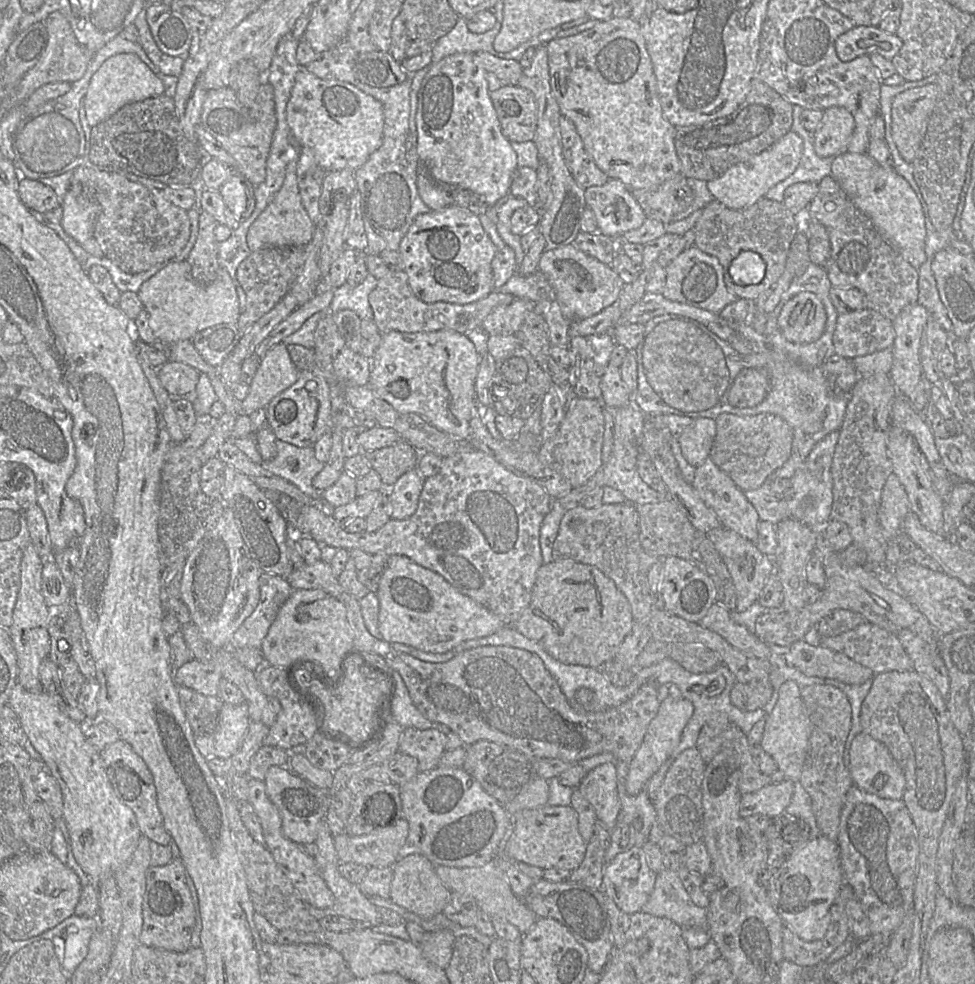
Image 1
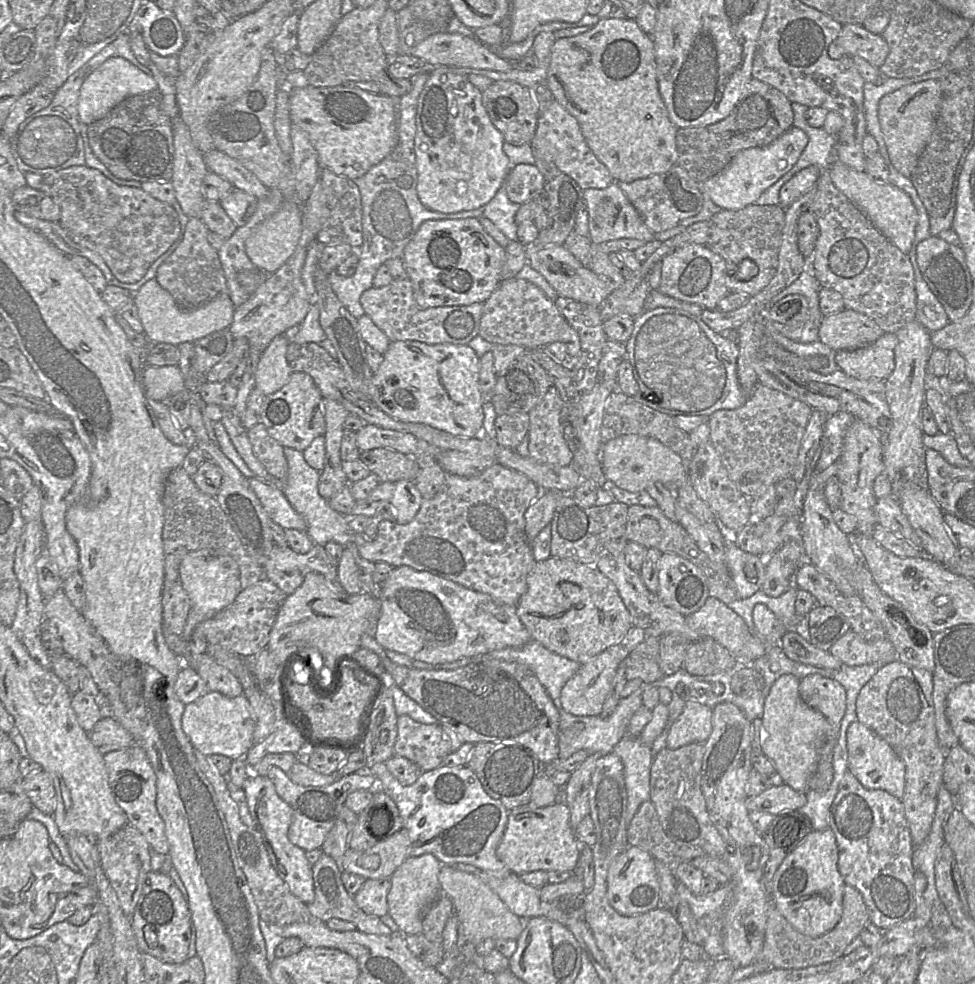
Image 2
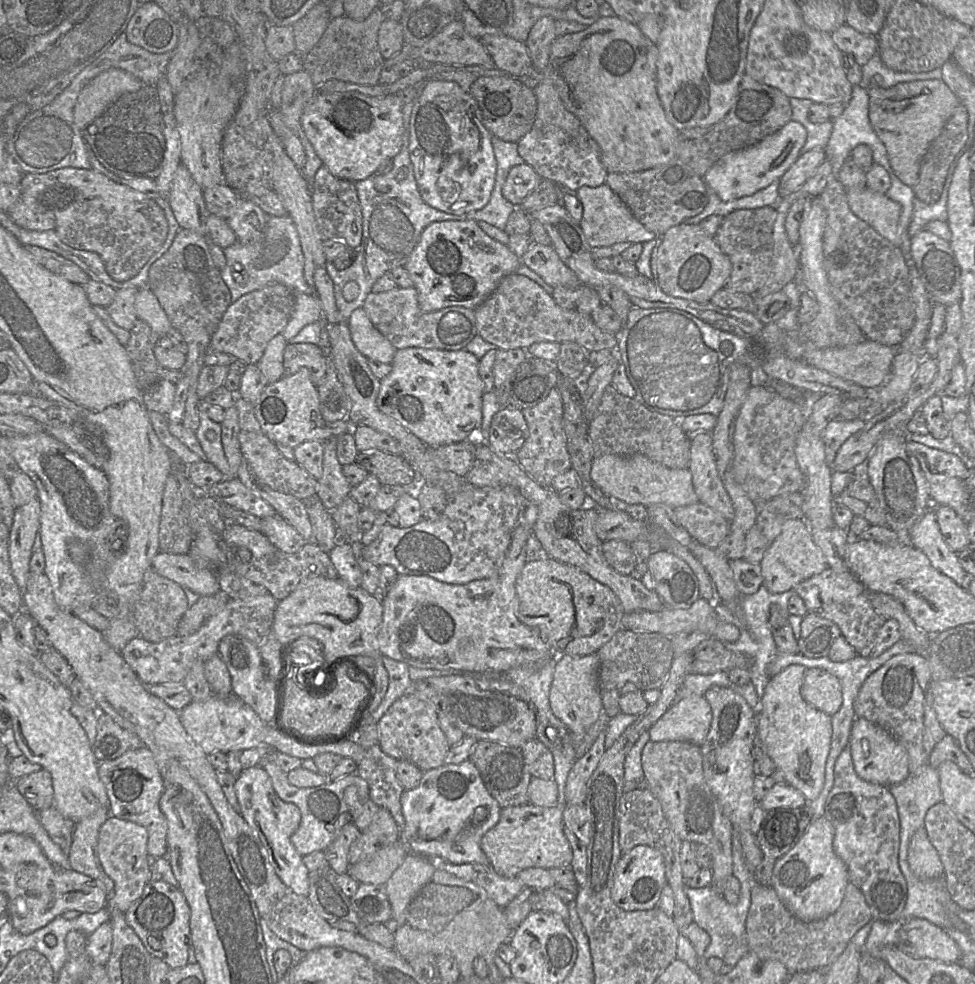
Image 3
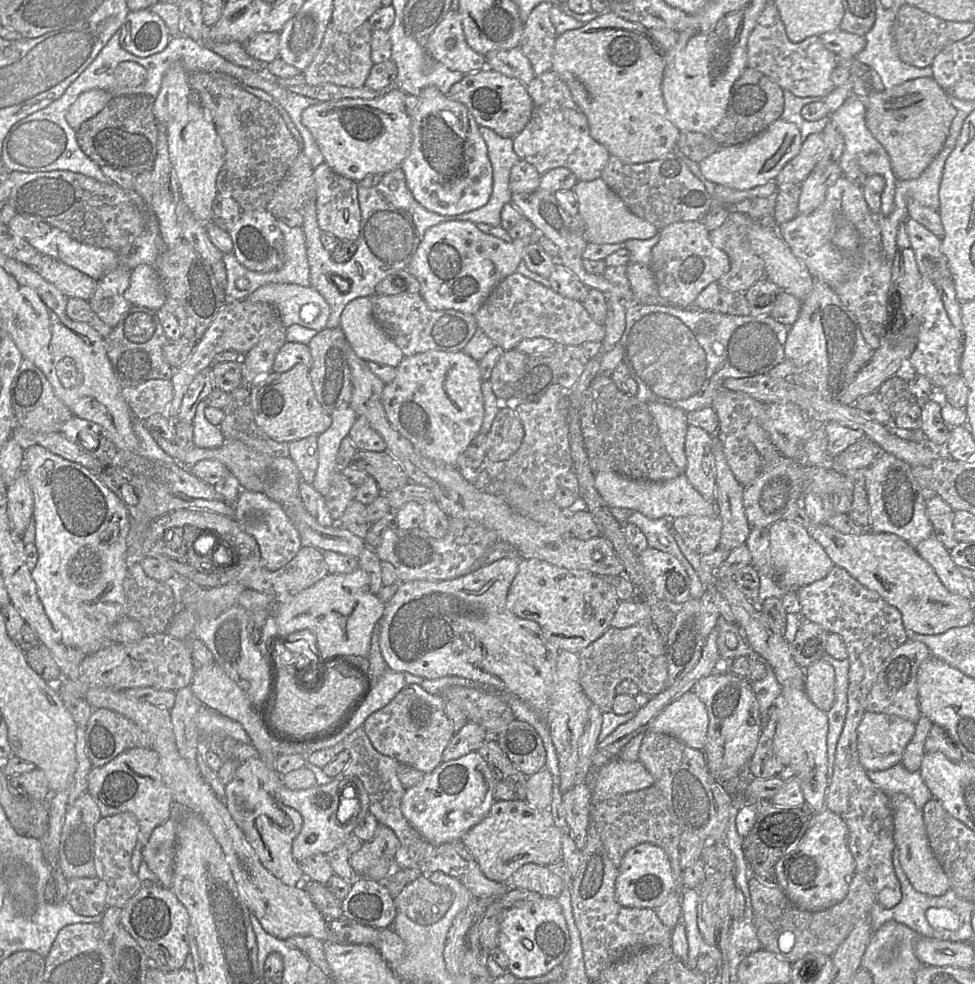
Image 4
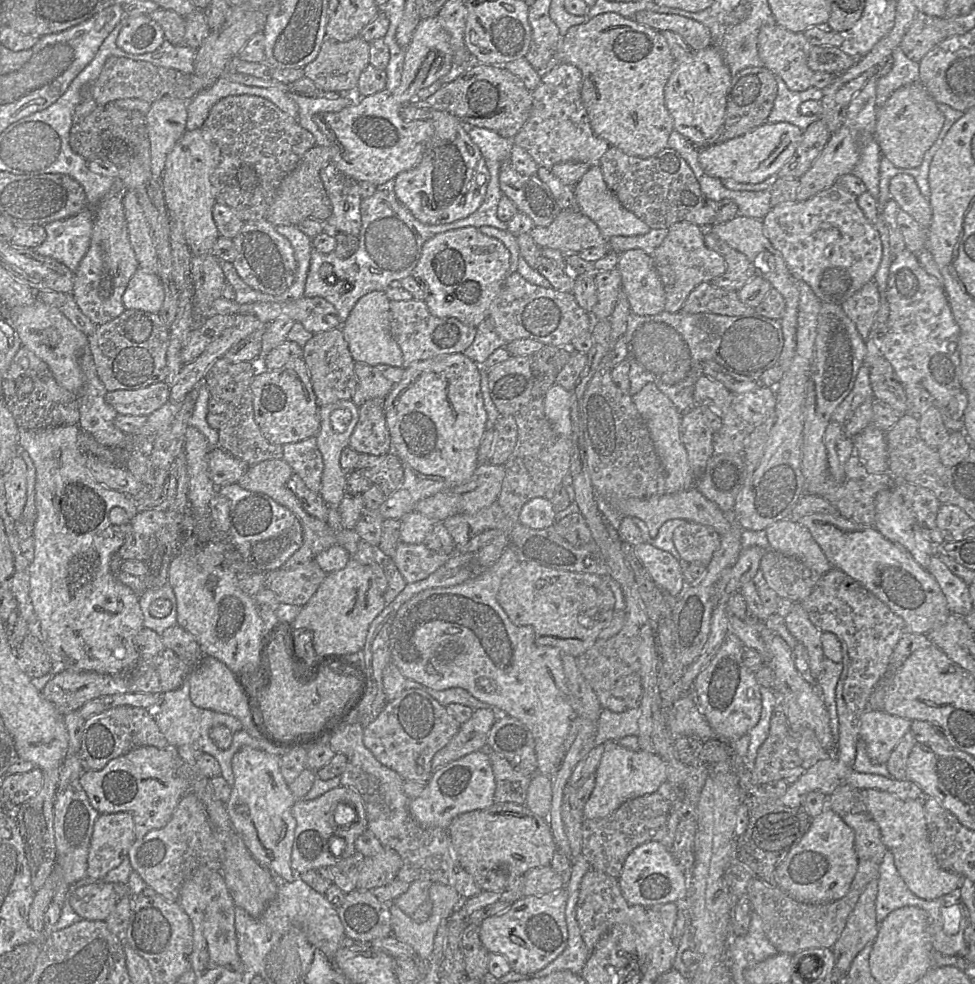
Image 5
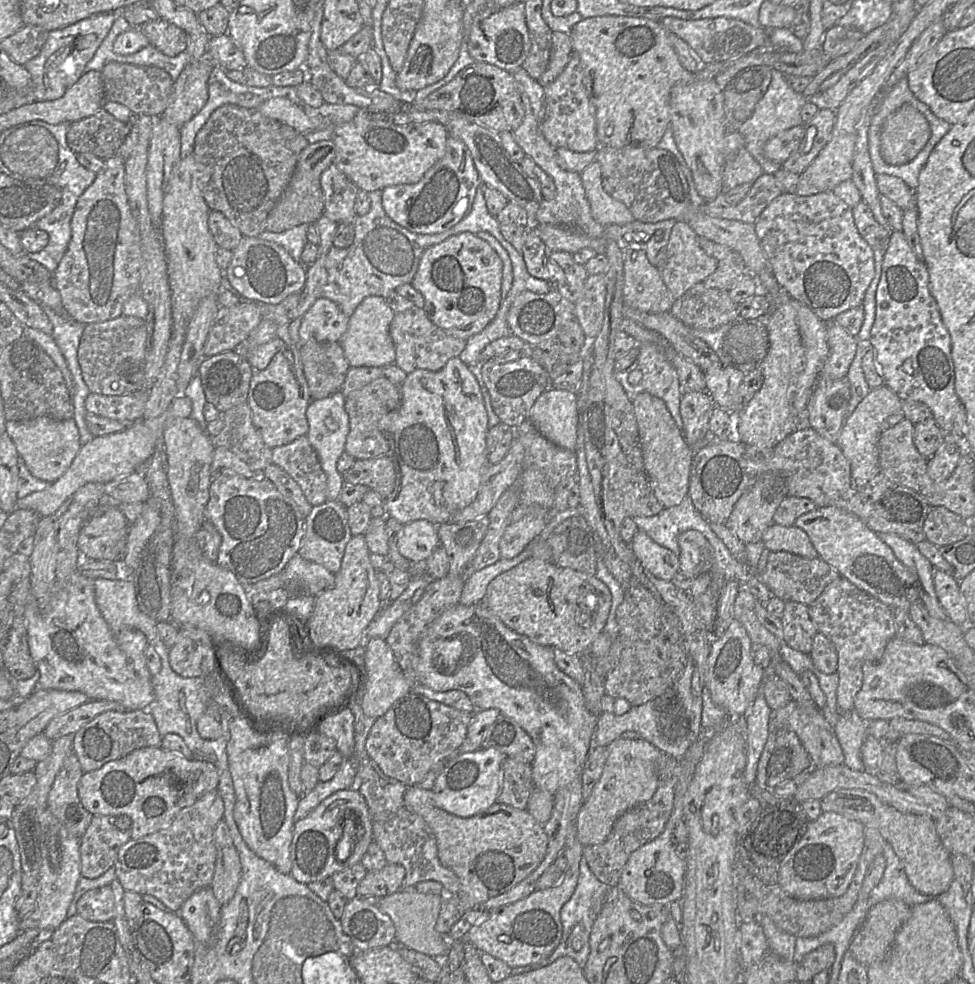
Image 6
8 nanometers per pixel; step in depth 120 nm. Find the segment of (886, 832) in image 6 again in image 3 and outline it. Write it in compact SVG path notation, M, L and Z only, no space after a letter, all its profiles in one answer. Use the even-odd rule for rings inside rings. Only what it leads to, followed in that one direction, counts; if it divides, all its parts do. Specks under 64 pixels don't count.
M924 827L919 828L911 837L907 860L911 871L920 880L931 880L944 876L940 857Z

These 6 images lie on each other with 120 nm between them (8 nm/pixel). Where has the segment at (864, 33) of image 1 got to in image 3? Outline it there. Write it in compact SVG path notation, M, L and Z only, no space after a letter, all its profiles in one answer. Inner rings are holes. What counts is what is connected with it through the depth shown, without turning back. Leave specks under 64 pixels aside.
M847 24L833 31L831 37L837 48L843 54L851 54L860 66L878 52L877 36L864 35Z

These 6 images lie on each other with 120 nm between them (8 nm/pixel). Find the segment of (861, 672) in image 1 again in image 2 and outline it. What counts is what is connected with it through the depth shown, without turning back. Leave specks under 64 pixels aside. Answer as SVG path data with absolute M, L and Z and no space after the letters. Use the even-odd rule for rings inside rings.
M787 631L779 645L785 655L796 662L826 669L838 669L843 665L843 662L831 655L829 651L816 648L795 631Z

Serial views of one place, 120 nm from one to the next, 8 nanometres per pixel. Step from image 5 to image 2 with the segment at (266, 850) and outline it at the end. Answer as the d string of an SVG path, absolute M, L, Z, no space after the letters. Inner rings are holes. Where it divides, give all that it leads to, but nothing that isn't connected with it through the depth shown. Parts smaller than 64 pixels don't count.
M251 772L242 789L246 795L250 814L262 834L272 865L287 883L293 895L306 904L313 902L315 891L312 866L306 858L305 851L294 845L288 838L288 829L292 821L291 807L278 796L274 784L267 776Z

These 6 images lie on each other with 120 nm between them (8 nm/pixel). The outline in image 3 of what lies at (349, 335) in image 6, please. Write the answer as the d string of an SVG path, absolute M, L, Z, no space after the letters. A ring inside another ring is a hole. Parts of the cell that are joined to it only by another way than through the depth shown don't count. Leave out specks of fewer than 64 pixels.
M363 307L352 312L348 325L355 346L368 360L392 364L397 349L373 325Z

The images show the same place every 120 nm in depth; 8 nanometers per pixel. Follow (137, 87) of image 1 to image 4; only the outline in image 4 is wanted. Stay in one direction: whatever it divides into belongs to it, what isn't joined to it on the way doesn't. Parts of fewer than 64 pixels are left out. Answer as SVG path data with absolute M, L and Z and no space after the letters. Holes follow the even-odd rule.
M91 89L81 93L68 109L68 124L77 130L83 122L103 110L112 98L112 94L104 89Z

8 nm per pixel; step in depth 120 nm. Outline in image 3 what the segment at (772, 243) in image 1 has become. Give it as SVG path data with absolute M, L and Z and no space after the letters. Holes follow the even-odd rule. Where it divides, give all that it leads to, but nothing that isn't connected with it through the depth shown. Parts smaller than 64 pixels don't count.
M767 206L736 210L722 218L713 238L731 263L731 273L724 290L751 295L768 281L771 273L772 231L776 217L775 206Z

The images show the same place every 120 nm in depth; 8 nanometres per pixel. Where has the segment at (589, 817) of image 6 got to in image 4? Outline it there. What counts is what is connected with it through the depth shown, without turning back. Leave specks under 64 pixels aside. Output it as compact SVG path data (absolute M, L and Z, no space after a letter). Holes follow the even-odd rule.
M617 756L596 771L592 784L592 807L593 803L653 785L652 775L639 760L627 762Z

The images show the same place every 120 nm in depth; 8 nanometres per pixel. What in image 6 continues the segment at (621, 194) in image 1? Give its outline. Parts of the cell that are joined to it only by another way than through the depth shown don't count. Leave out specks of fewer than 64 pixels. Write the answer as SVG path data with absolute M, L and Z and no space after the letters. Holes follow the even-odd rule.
M597 161L588 165L580 174L591 215L602 227L623 225L635 220L629 209L611 197L602 186L601 167Z

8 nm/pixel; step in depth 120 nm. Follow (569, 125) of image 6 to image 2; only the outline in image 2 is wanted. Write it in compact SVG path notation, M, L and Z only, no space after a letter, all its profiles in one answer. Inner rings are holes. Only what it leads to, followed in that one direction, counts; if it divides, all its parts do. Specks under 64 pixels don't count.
M554 99L541 107L536 132L530 145L534 151L535 161L538 157L553 163L582 190L605 189L614 182L607 167L597 159L586 143L578 121Z

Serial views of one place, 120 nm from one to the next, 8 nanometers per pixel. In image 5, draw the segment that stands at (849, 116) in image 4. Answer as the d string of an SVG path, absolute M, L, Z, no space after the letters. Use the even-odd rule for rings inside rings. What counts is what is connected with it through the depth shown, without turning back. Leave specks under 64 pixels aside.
M874 137L863 141L860 150L860 159L852 173L859 177L875 199L879 198L881 149Z

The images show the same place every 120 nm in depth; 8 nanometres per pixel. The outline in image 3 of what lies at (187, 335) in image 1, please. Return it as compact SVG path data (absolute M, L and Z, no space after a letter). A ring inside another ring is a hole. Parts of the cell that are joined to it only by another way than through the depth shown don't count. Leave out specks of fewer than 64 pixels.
M146 285L138 290L135 309L139 319L145 321L161 337L166 336L172 324L156 295Z

